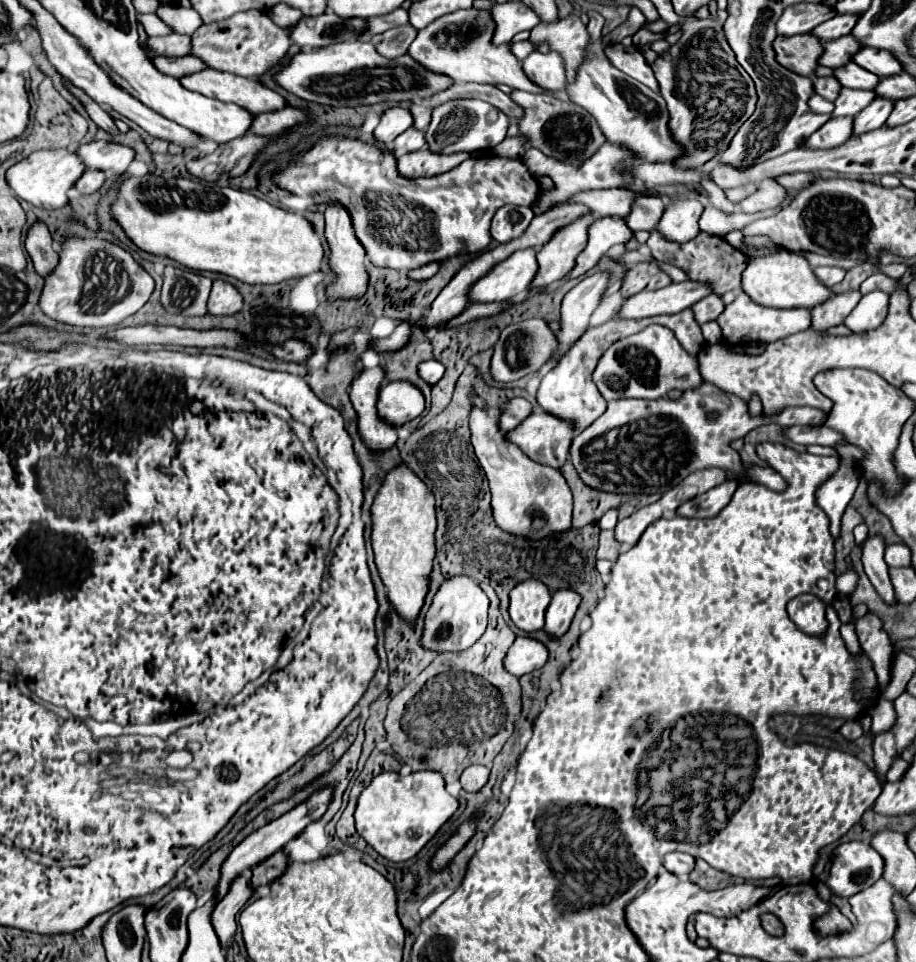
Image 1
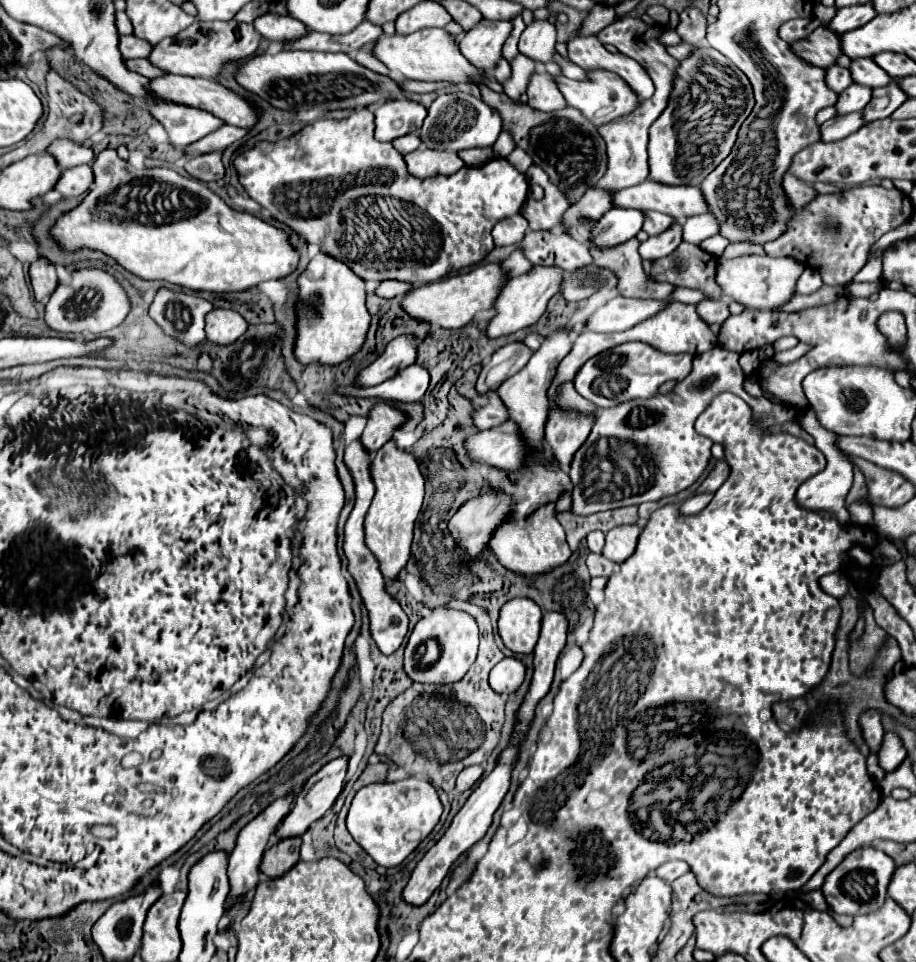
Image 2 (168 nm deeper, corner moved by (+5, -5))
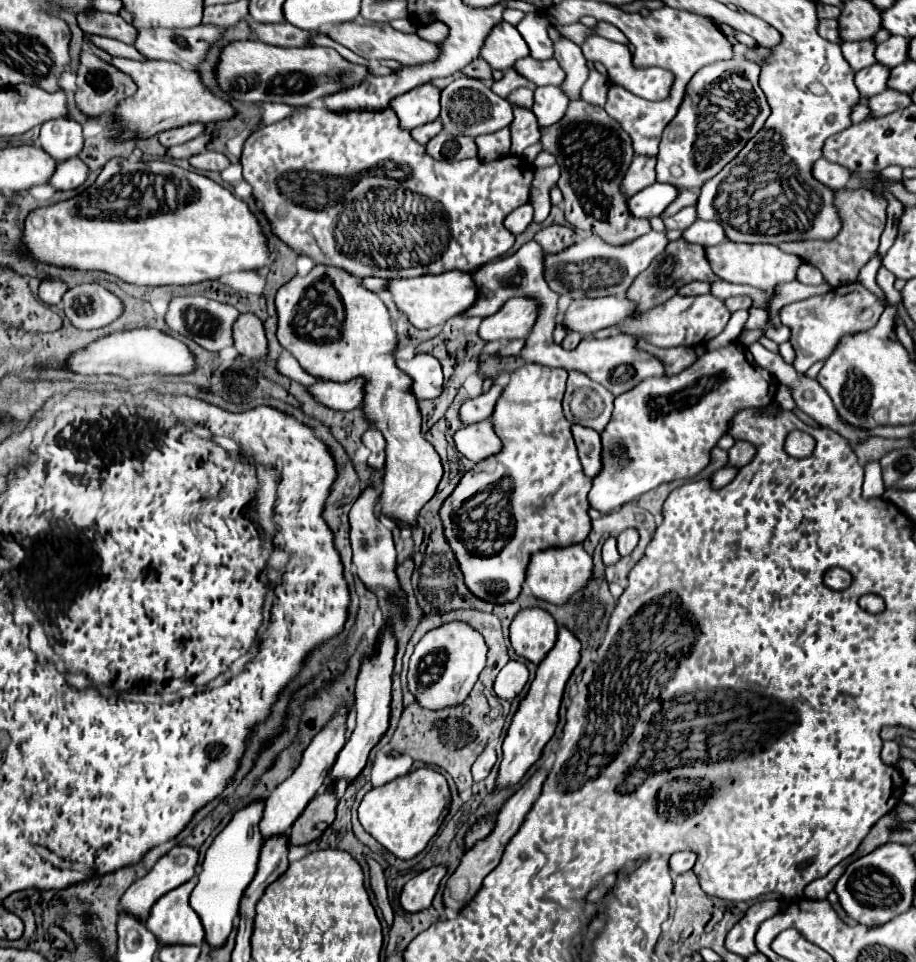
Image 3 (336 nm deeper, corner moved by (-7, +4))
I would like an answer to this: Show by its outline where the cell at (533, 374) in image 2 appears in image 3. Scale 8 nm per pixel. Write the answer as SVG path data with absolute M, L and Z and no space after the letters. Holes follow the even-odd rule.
M524 364L512 372L510 382L496 402L492 414L492 426L502 440L500 454L490 456L488 460L478 462L472 470L464 472L454 492L440 508L444 536L464 574L464 584L476 598L484 602L514 602L522 592L528 560L534 552L582 544L588 538L588 532L592 532L592 520L588 516L588 492L592 488L592 478L588 478L582 470L570 430L572 424L562 412L564 388L564 368Z

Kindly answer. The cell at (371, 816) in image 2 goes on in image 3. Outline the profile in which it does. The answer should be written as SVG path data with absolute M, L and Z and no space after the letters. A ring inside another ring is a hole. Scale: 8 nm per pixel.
M420 768L370 790L358 808L358 818L362 828L372 834L386 850L390 850L398 858L410 860L428 846L428 842L444 822L448 808L450 788L446 778L436 770Z

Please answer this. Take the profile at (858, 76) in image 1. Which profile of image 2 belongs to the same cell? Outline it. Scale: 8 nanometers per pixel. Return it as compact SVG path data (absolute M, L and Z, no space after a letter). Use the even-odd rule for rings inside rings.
M856 59L856 61L852 61L850 73L852 73L854 83L870 87L870 89L886 85L890 81L886 71L882 71L872 59Z

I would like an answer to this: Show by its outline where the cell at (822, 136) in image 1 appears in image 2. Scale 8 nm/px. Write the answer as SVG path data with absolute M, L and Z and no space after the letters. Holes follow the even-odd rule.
M848 113L836 115L834 119L820 125L820 141L838 141L848 137L850 133L858 131L864 125L862 113Z

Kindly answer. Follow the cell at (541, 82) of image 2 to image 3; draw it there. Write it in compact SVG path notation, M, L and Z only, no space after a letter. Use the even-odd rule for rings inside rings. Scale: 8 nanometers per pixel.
M542 86L534 90L534 106L532 112L538 118L540 128L548 128L556 124L568 108L568 98L558 86Z

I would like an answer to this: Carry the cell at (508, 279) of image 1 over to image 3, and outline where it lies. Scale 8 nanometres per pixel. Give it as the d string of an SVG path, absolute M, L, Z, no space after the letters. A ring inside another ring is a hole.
M444 272L438 276L418 276L418 278L406 278L406 280L392 280L386 284L386 290L392 294L392 300L398 310L402 310L410 324L416 328L432 328L440 322L454 318L462 312L466 312L478 298L476 284L472 282L470 274L464 272Z

